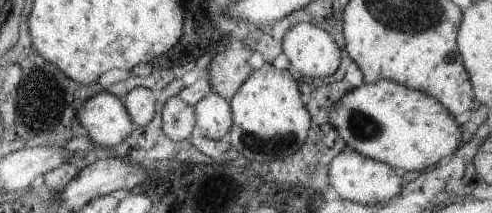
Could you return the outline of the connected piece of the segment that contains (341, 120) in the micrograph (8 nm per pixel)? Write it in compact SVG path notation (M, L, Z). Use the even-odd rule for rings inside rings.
M379 79L376 83L364 84L350 90L336 102L329 122L344 139L348 149L356 150L393 168L405 169L406 172L422 173L437 166L448 156L452 156L462 145L459 120L452 117L438 99L387 79Z

